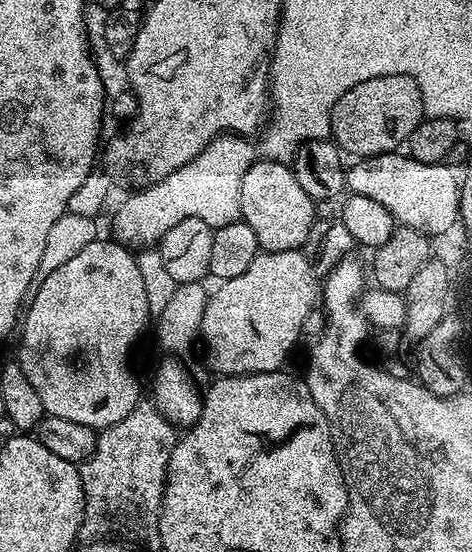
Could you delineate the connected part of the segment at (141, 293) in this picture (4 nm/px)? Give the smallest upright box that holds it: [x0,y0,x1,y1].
[17,238,152,429]

